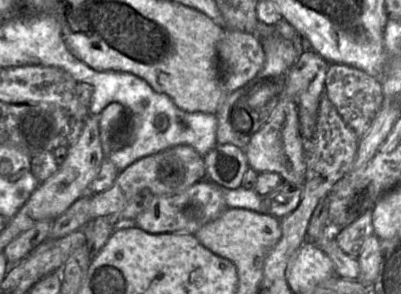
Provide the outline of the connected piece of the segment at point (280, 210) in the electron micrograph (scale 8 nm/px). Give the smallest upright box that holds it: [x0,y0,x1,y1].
[262,180,303,219]

